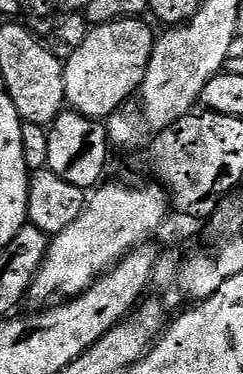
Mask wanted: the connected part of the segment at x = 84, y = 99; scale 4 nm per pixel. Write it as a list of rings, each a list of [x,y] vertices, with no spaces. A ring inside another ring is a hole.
[[[143,18],[116,19],[113,23],[98,23],[64,63],[64,97],[71,110],[97,121],[117,114],[128,98],[140,90],[140,82],[152,56],[154,34]]]

